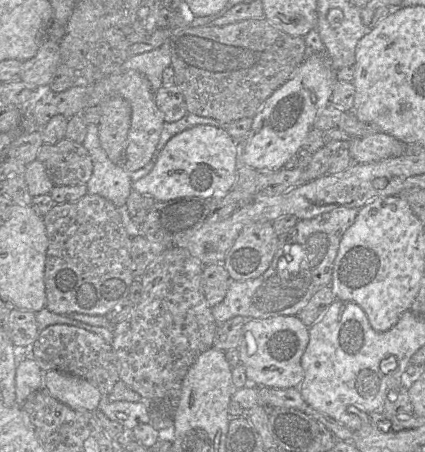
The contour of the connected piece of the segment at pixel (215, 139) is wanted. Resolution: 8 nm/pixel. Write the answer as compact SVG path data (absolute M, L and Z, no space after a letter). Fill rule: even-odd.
M197 125L176 134L166 143L152 170L132 183L132 191L151 195L156 201L180 197L213 199L234 187L239 165L238 141L224 129Z

